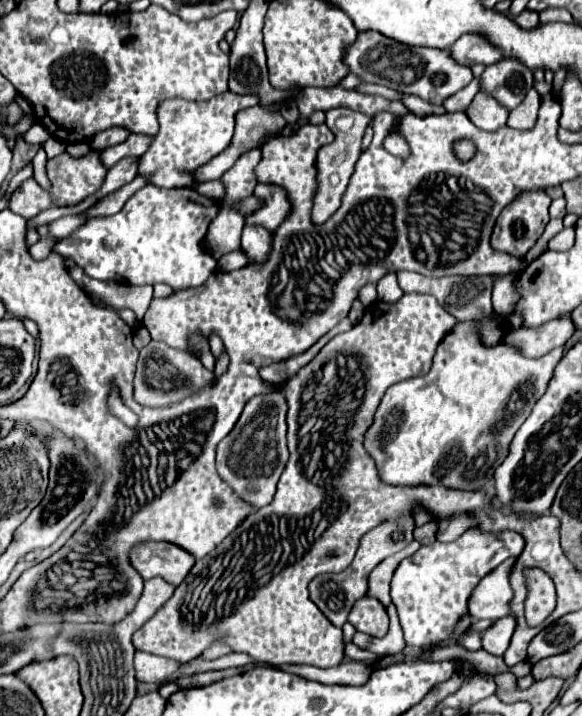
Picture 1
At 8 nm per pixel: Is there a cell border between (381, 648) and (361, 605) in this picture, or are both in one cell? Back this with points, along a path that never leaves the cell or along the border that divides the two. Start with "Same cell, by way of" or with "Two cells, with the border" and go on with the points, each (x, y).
Two cells, with the border (356, 632), (362, 632), (375, 638), (383, 638), (389, 630), (390, 621), (390, 615), (386, 611), (386, 607)

